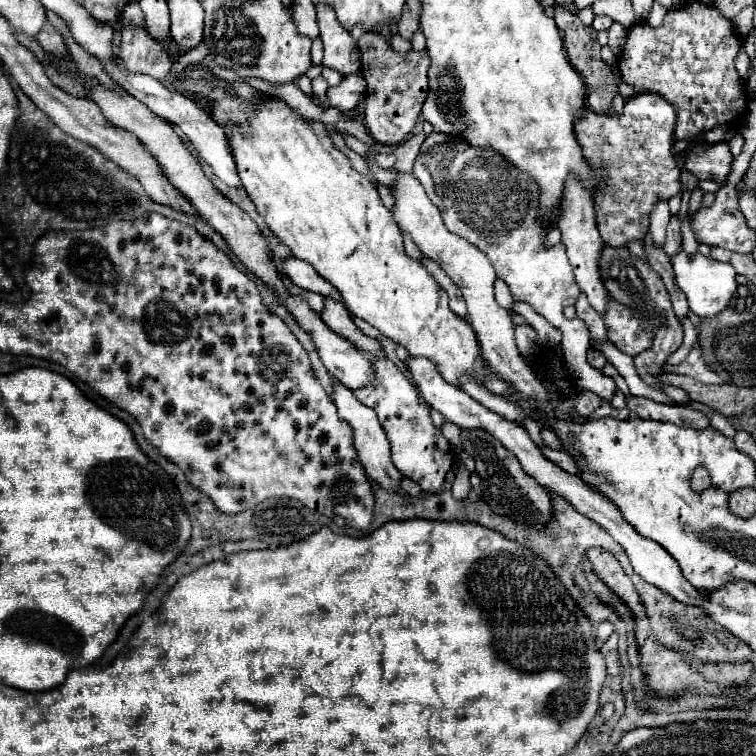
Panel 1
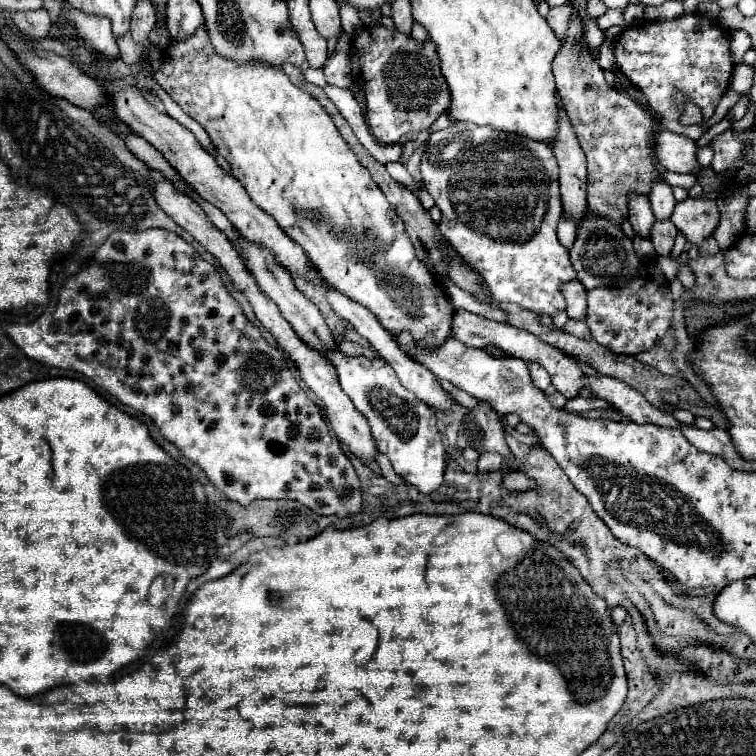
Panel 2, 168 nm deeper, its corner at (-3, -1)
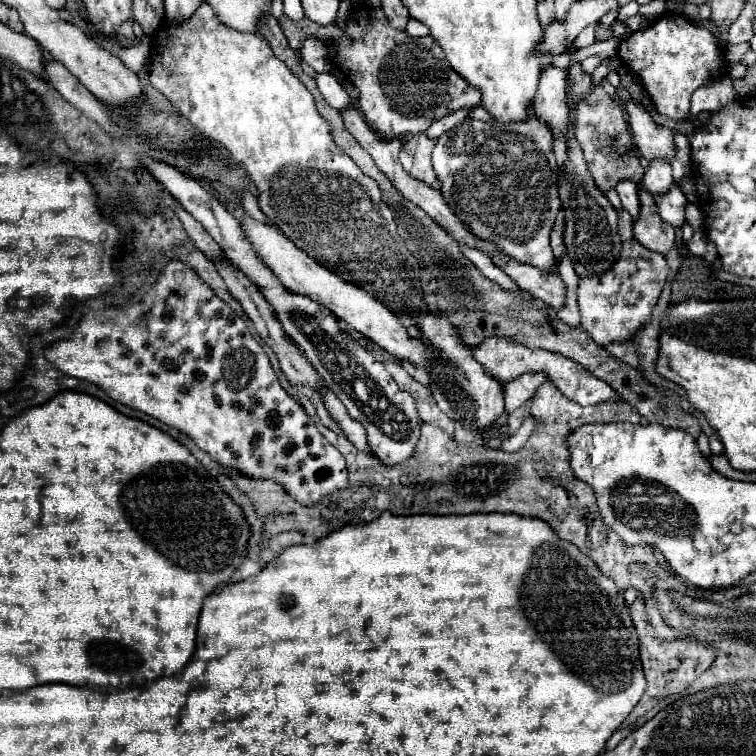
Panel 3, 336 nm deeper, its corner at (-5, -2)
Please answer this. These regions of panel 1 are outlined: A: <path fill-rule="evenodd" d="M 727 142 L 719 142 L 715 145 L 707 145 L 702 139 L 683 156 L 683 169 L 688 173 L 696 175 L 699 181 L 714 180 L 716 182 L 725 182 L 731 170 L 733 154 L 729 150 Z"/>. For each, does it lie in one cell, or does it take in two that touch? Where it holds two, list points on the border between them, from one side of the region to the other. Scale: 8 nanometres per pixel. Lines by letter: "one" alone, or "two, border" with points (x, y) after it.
A: one

